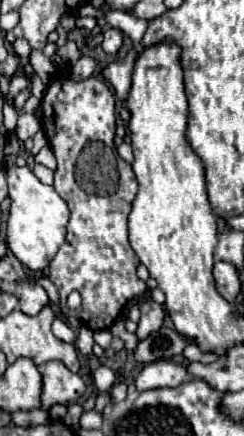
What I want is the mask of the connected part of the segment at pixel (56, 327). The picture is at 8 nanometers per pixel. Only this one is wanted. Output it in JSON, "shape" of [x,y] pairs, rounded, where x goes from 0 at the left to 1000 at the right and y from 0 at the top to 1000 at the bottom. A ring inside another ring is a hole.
{"shape":[[[246,725],[225,727],[213,743],[213,759],[221,759],[221,768],[238,778],[254,778],[270,787],[303,787],[303,778],[311,778],[311,764],[287,755],[283,743]]]}

